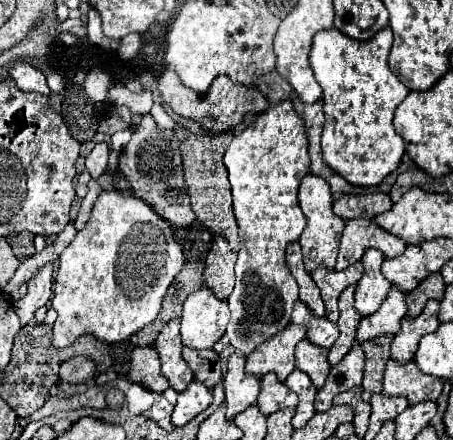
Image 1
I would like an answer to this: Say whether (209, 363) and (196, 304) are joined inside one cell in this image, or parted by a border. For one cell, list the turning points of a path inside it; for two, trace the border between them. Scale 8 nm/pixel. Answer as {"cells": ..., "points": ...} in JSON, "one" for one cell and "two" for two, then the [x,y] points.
{"cells":"two","points":[[184,346],[202,350],[213,348]]}

